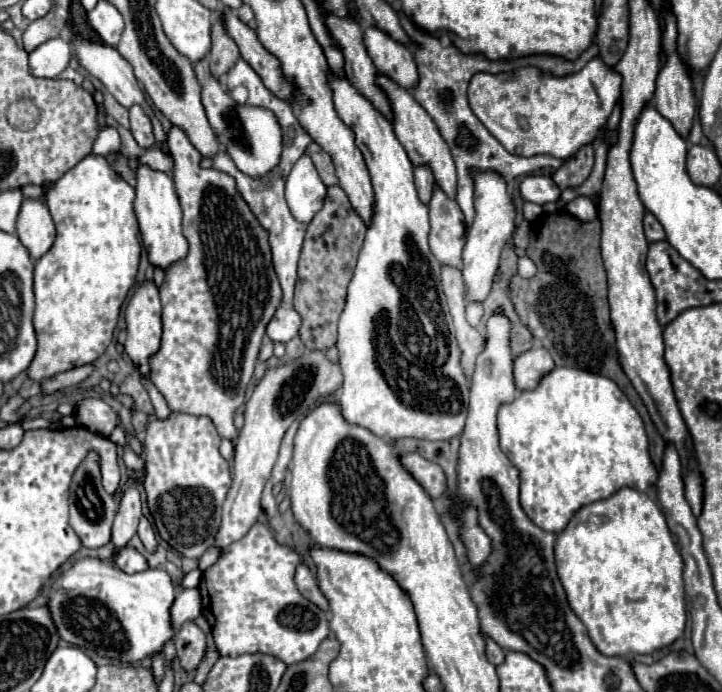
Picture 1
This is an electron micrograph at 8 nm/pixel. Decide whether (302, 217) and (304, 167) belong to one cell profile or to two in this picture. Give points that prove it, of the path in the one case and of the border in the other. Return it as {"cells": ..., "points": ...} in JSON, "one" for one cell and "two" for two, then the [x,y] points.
{"cells":"one","points":[[297,182]]}

